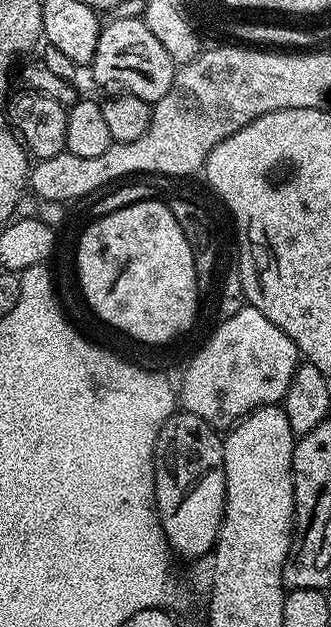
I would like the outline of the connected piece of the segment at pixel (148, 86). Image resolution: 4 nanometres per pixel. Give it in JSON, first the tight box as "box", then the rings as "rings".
{"box":[90,16,177,103],"rings":[[[136,16],[120,17],[101,28],[90,72],[95,81],[108,91],[116,89],[114,92],[155,103],[173,85],[177,68],[176,62],[167,54],[166,47],[151,34],[143,18]]]}

